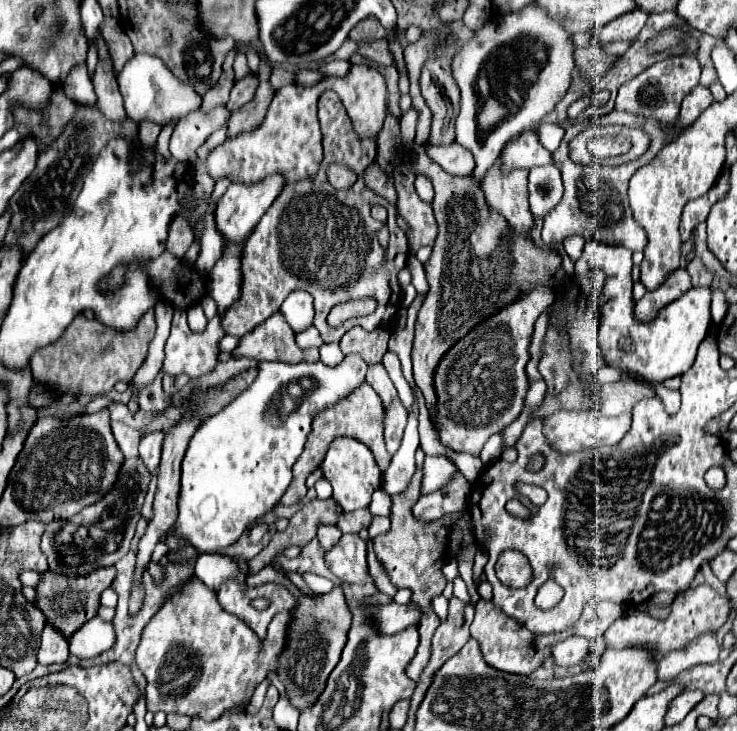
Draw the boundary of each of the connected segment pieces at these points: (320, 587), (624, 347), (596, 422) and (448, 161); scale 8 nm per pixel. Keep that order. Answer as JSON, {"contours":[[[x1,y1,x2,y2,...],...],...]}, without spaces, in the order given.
{"contours":[[[304,574,302,576,306,580,306,584,316,592,316,594,328,594,334,590,334,584,326,578,320,578,320,576,314,576,314,574]],[[586,240,584,252,576,262,576,274,582,276,590,268,604,270,606,284,598,298,582,296,580,314,596,312,598,342,604,348,606,360,614,368,624,368,628,374,634,374,642,382,664,382,666,378,674,378,690,370,696,358,698,344,706,338,712,324,710,288,690,288,684,296,662,308,656,320,652,320,650,324,638,324,634,320,632,302,632,252,622,246,608,246,596,240]],[[564,410,546,418,544,432,552,448,556,448,562,454,570,454,570,452,580,452,584,448,600,448,606,444,618,444,622,436,630,430,630,424,632,424,630,412,618,418,606,418,606,416,596,418,592,410]],[[452,142,448,146,430,146,428,144,426,146,426,152,448,174,454,174,454,176,470,176,472,170,474,170,474,158,472,158,470,150,466,150,464,146,460,146,456,142]]]}

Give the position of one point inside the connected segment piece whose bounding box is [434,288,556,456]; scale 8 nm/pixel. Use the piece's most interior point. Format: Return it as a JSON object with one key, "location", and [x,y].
{"location":[481,383]}

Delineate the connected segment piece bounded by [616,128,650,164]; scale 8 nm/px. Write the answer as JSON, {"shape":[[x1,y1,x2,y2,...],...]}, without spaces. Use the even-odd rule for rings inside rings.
{"shape":[[626,128,624,134,632,140,632,148,630,148,630,152,618,156,616,158,616,164,622,164,622,162,630,162,630,160,640,158,648,150,648,146,650,146,650,136,642,128]]}

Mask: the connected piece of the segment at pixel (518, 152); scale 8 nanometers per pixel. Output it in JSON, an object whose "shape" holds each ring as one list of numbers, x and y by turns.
{"shape":[[526,130,512,138,506,144,506,150,502,152,504,168,514,170,514,168,534,168,534,166,544,166,552,164,552,154,542,148,538,142,538,130]]}

